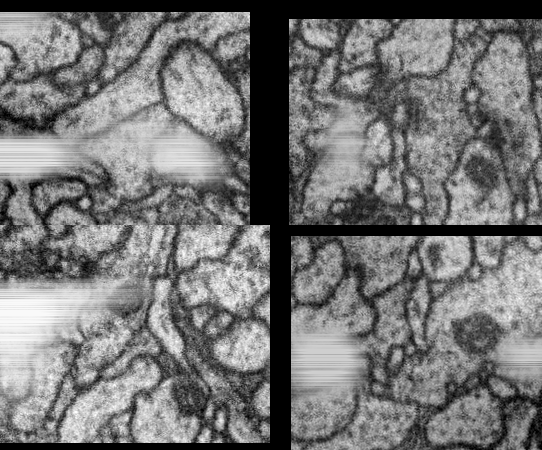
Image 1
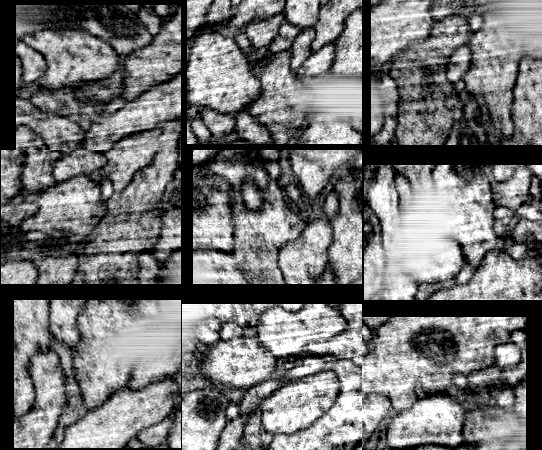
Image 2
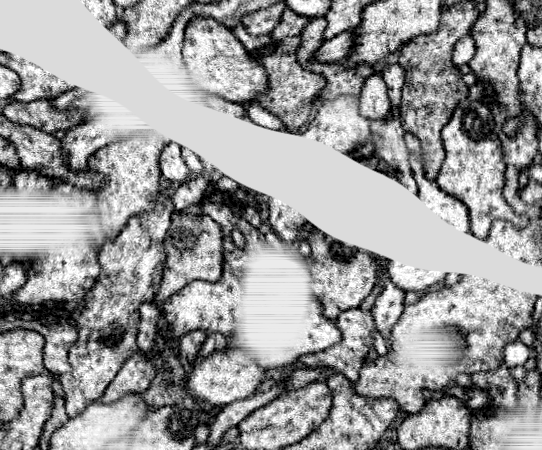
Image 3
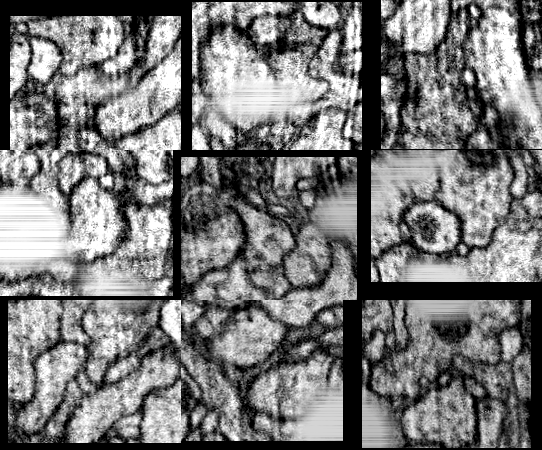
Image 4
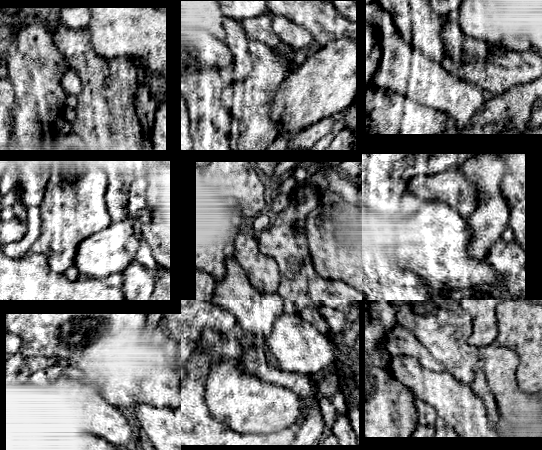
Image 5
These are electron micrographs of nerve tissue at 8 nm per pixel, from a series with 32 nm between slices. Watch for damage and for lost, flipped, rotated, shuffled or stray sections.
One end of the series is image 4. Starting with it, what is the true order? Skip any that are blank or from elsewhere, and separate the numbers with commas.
4, 1, 5, 3, 2

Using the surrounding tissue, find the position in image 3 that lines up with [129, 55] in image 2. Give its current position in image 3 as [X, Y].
[124, 10]

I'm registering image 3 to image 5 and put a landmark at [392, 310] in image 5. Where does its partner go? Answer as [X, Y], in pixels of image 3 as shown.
[139, 339]

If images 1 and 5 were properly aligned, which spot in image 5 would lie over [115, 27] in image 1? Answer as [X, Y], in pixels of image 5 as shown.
[424, 3]

